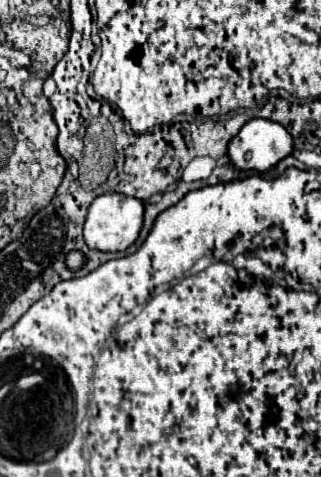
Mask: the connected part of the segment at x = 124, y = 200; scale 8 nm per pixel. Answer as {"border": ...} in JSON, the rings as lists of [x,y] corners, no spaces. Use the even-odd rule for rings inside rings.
{"border":[[[103,194],[93,200],[87,212],[83,236],[85,244],[99,252],[123,252],[127,250],[139,236],[143,226],[143,204],[137,198],[129,198],[125,194]]]}

